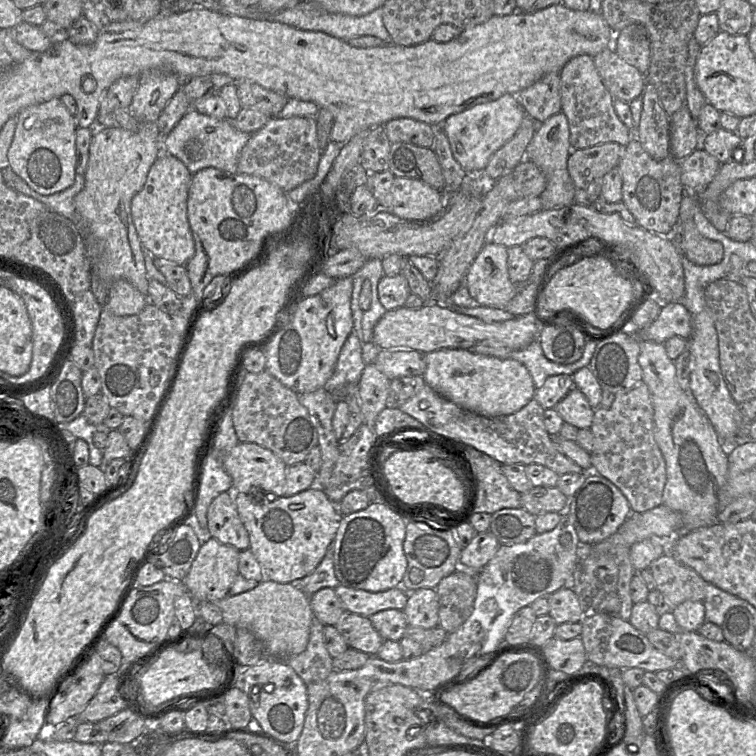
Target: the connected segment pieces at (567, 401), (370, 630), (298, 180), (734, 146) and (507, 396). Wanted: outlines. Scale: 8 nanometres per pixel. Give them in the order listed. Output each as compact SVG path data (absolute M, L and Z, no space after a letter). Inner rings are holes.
M575 386L558 402L554 409L565 423L578 429L590 428L592 425L595 409Z
M345 611L335 627L342 634L349 648L370 656L377 656L384 642L369 617Z
M273 117L251 134L239 156L237 173L263 178L288 192L316 175L320 158L315 117Z
M724 128L704 135L701 146L708 154L715 157L720 164L734 160L741 152L742 138L735 132L730 132Z
M440 349L425 354L425 383L458 406L485 417L513 414L533 398L535 385L528 369L514 359L499 359L469 349Z

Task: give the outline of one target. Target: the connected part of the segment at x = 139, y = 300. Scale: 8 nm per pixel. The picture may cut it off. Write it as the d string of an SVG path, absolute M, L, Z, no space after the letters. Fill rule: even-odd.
M125 279L115 281L109 288L105 305L115 315L130 316L138 314L148 303L148 297Z

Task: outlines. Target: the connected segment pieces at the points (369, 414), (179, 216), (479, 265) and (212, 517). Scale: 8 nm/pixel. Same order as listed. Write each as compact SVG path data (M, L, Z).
M375 363L366 364L357 385L357 395L364 423L373 426L379 413L387 407L391 380Z
M162 150L152 164L143 188L131 200L132 220L144 249L156 258L186 265L195 254L195 242L187 217L191 172L173 155Z
M487 241L471 264L465 284L476 304L505 309L515 296L516 285L508 273L507 247Z
M232 491L219 494L211 502L207 523L210 535L220 543L232 545L239 551L249 549L249 534L239 516Z

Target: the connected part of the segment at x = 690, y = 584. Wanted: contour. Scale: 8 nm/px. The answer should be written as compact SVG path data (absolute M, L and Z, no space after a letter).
M670 553L656 559L649 567L671 611L685 601L703 602L707 582L693 569L678 562Z

